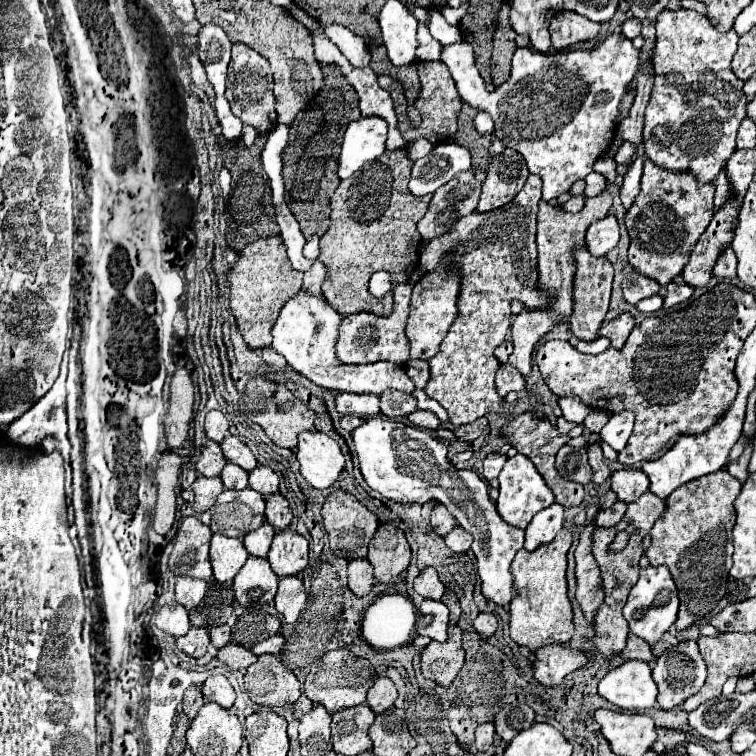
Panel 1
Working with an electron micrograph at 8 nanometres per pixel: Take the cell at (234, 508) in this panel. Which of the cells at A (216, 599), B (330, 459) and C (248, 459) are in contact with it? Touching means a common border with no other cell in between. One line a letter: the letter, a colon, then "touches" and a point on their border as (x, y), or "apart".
A: apart
B: apart
C: apart

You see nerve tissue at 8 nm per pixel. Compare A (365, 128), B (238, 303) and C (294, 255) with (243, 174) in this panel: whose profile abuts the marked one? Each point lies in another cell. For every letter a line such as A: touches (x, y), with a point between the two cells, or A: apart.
A: apart
B: touches (258, 238)
C: touches (274, 210)

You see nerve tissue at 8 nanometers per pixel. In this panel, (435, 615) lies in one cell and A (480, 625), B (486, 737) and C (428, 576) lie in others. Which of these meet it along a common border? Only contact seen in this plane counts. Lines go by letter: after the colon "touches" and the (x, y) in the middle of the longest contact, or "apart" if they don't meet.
A: apart
B: apart
C: touches (432, 599)

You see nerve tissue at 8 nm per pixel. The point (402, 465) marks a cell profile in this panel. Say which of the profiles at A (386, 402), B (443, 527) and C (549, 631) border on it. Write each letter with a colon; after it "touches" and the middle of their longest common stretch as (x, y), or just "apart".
A: touches (386, 417)
B: touches (448, 510)
C: touches (513, 577)

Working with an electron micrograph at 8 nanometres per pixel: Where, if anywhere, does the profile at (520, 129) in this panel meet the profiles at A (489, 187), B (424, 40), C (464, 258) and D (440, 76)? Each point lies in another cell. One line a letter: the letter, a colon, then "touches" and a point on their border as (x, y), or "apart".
A: touches (521, 156)
B: touches (439, 53)
C: touches (541, 182)
D: touches (453, 79)

